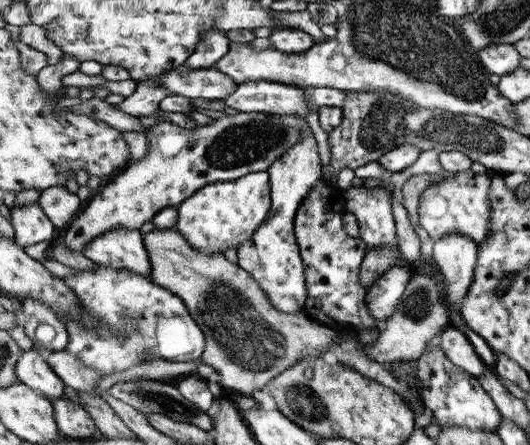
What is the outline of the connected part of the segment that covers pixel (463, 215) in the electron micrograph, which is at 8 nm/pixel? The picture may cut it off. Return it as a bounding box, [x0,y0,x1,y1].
[419,171,492,250]

